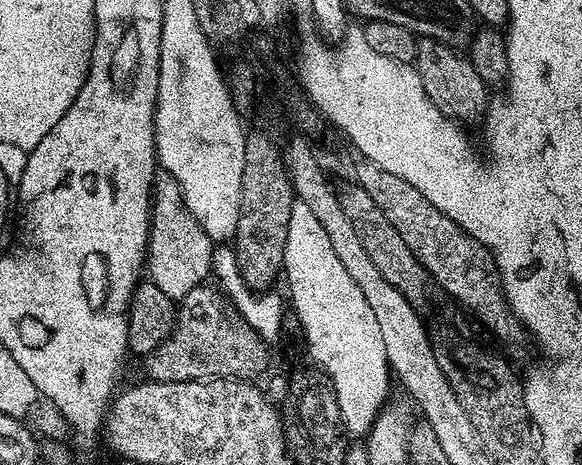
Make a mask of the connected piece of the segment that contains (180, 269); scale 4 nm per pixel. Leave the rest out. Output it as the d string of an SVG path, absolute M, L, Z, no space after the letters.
M159 167L155 171L150 206L149 242L147 244L146 270L151 283L160 287L170 300L180 302L194 288L211 275L212 244L209 236L184 205L181 184Z

